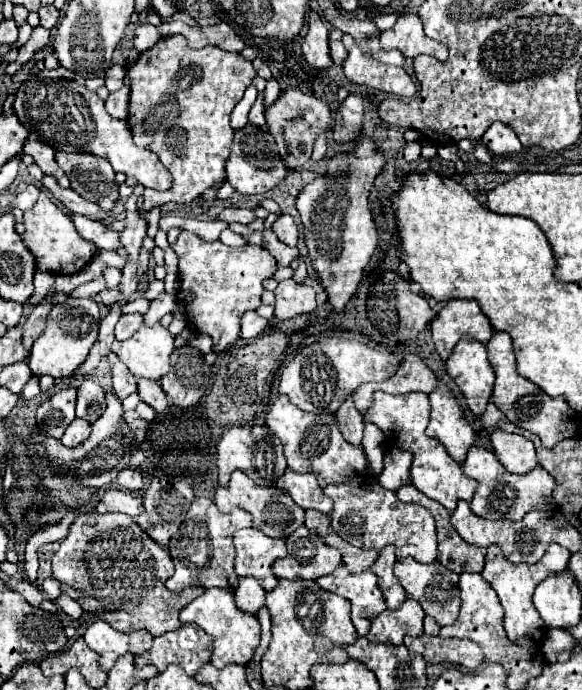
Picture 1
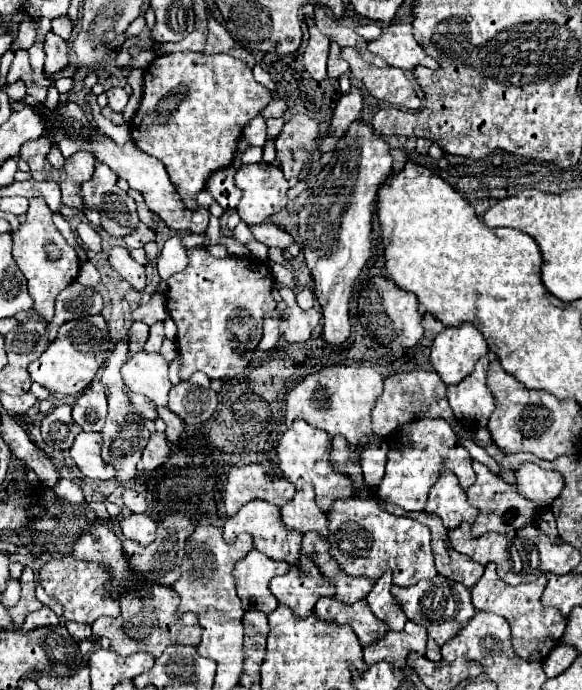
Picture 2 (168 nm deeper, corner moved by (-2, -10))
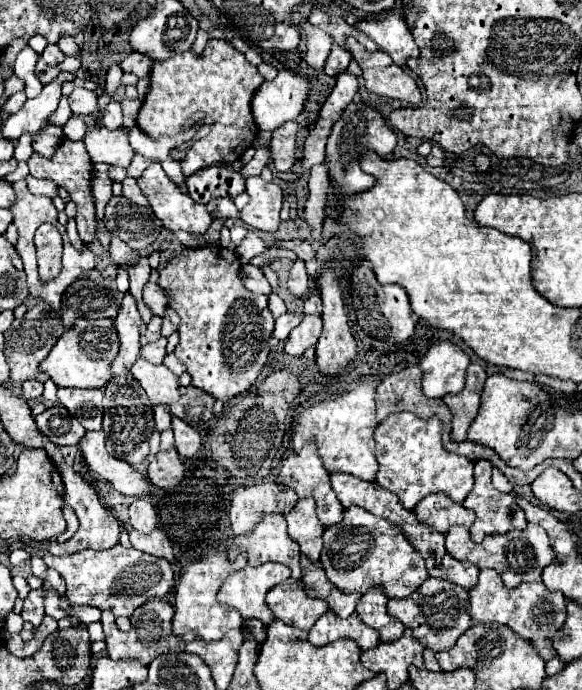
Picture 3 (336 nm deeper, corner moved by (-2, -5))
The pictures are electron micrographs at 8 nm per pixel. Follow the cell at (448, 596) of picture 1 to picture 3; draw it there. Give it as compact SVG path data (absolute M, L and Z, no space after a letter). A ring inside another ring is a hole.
M428 578L414 594L410 594L410 598L390 600L388 614L402 622L404 628L410 628L414 640L418 640L424 648L442 652L450 650L456 644L456 640L472 626L468 606L468 592L462 590L462 586L454 586L452 582L438 578Z

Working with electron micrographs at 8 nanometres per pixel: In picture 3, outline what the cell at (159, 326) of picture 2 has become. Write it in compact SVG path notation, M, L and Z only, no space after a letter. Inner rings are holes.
M160 338L158 342L150 342L142 348L142 356L152 362L152 364L162 364L164 356L166 356L166 338Z

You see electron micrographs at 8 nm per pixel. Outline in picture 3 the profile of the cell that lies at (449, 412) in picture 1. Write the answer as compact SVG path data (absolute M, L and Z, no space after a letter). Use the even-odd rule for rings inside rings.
M410 412L390 414L386 420L382 420L374 432L376 442L376 458L380 464L380 470L376 474L376 482L394 492L406 510L414 510L414 506L428 494L446 494L454 502L464 502L464 498L470 494L474 486L474 464L458 454L450 454L444 450L442 440L442 422L438 418L414 418Z

